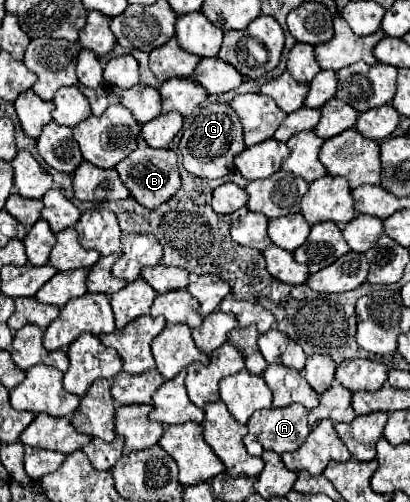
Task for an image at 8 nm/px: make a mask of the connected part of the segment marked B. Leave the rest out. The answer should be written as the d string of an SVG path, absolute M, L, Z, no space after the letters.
M138 140L138 148L126 156L122 162L116 166L122 182L130 190L130 196L146 206L146 208L156 208L162 202L170 200L178 190L180 190L180 174L178 174L178 162L176 162L176 152L174 150L156 150L150 148L144 140Z

